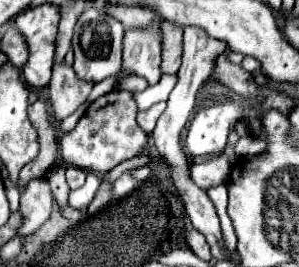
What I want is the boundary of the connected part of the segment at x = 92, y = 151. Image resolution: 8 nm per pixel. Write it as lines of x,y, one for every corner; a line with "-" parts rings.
110,92
104,94
102,98
94,100
86,114
80,118
78,126
70,132
60,136
60,156
66,164
96,172
96,174
106,174
120,162
126,162
134,156
138,156
146,144
148,144
148,134
138,126
136,122
136,102
132,92

